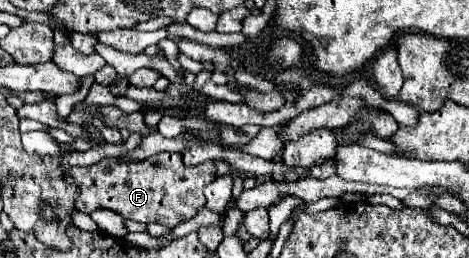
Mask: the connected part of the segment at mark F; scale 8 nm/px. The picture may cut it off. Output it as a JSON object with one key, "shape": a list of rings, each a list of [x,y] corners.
{"shape":[[[161,152],[143,162],[121,164],[115,158],[103,158],[93,166],[73,166],[65,174],[67,182],[79,186],[79,198],[75,198],[75,208],[81,212],[113,210],[121,216],[141,222],[141,224],[163,224],[175,228],[177,224],[191,220],[205,206],[203,188],[217,178],[217,168],[213,162],[203,162],[199,166],[187,168],[179,152]]]}

